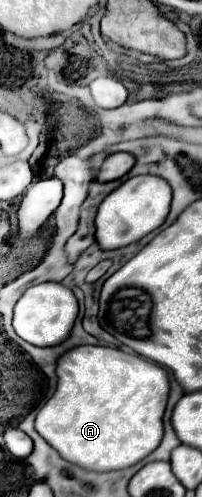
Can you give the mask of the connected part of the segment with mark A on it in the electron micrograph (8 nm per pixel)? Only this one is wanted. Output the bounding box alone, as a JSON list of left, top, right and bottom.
[35,346,169,472]

